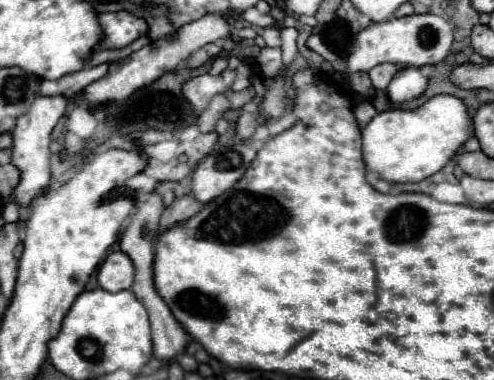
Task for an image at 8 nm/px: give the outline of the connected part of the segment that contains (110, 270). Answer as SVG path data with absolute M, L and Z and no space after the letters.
M112 251L106 255L106 259L100 265L98 271L98 283L106 291L122 291L132 287L132 275L136 275L136 269L132 267L132 259L124 255L122 251Z

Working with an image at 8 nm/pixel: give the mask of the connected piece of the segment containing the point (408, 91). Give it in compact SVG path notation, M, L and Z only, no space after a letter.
M416 67L400 69L392 83L388 85L388 97L394 103L408 103L412 99L418 99L428 87L428 77L424 77Z

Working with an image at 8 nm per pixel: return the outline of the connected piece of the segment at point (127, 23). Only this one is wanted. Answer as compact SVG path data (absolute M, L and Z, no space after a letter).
M130 11L100 13L98 21L102 37L92 47L94 53L104 49L122 49L148 33L148 23L144 23L144 19L136 19L136 15L132 15Z

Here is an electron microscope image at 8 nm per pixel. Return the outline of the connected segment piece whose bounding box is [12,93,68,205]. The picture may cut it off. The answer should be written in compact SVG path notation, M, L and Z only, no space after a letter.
M36 93L36 99L32 101L32 107L20 115L16 129L12 131L14 147L12 147L12 165L16 165L22 171L20 183L14 189L14 197L20 205L30 205L40 193L44 193L50 187L50 133L60 121L60 117L66 113L68 107L68 97L66 95L54 95L54 97L44 97Z

